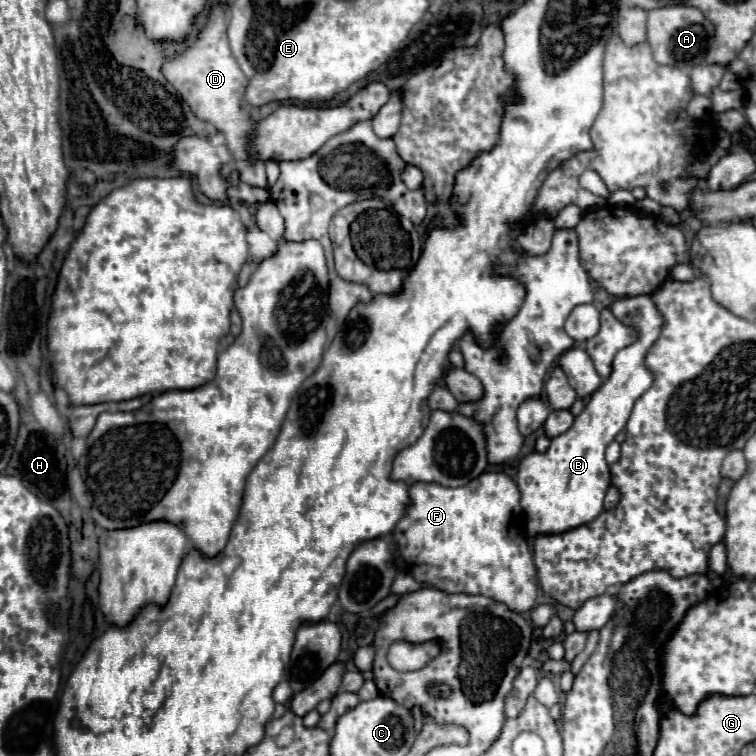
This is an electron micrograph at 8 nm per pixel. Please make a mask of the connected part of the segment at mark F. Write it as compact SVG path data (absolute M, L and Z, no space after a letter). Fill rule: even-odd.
M484 472L460 488L418 482L410 486L410 498L412 504L408 506L406 516L396 524L394 540L400 556L410 568L410 574L418 582L428 582L444 592L482 594L506 604L514 612L528 612L534 608L538 594L538 572L530 556L530 546L522 536L524 530L518 524L520 492L510 476L502 472Z

